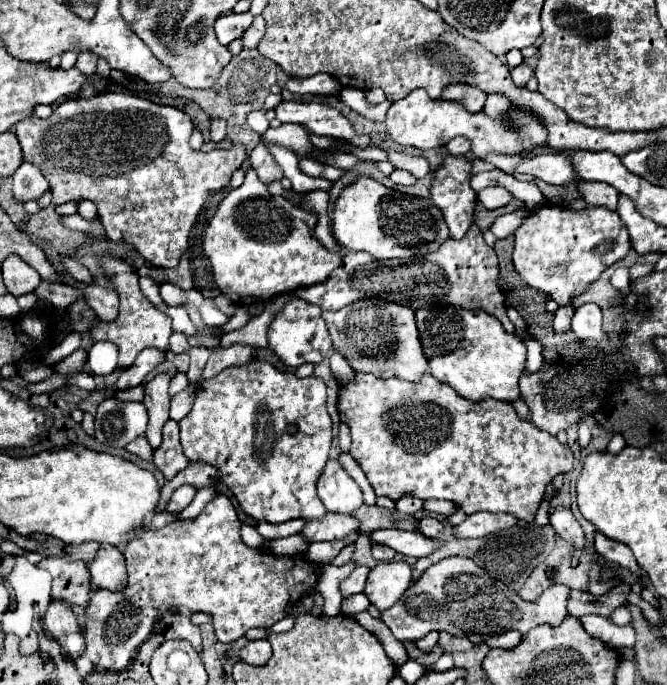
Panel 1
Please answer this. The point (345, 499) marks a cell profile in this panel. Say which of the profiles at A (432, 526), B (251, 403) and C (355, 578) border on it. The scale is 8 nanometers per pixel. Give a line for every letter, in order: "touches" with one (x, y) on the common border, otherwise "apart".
A: apart
B: touches (316, 487)
C: apart

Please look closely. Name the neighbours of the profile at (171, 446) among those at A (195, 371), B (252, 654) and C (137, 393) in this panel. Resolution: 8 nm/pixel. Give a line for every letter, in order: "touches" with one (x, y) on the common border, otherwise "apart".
A: apart
B: apart
C: apart

